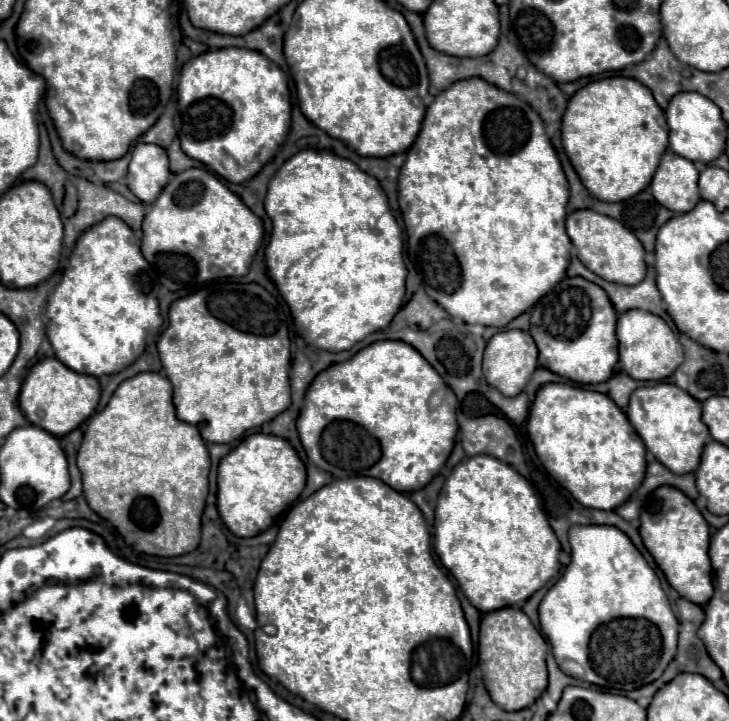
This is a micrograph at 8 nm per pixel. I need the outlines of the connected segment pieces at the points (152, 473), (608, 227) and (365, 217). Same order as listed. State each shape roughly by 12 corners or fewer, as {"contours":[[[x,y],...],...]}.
{"contours":[[[156,372],[86,422],[84,498],[138,552],[200,542],[210,458]],[[574,210],[578,260],[616,284],[644,278],[644,248],[618,220]],[[300,150],[268,184],[266,266],[314,348],[404,302],[374,176]]]}

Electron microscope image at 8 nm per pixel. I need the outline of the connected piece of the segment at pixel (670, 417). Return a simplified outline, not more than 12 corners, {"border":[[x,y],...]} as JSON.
{"border":[[668,382],[636,388],[626,416],[676,474],[710,438],[700,402]]}

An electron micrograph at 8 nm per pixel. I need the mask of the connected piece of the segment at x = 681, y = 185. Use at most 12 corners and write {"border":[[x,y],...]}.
{"border":[[668,150],[650,190],[668,210],[700,202],[698,170]]}

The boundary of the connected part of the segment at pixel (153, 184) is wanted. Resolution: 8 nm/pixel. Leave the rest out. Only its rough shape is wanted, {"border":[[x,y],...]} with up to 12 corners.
{"border":[[136,144],[126,174],[130,192],[152,204],[168,184],[164,148]]}

